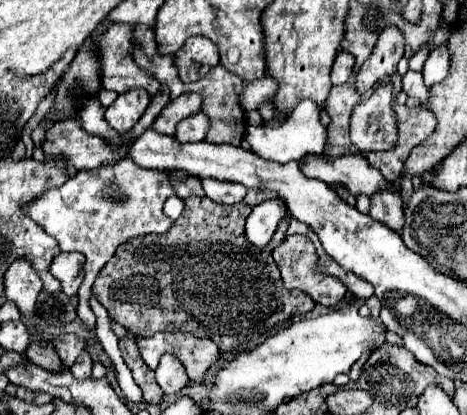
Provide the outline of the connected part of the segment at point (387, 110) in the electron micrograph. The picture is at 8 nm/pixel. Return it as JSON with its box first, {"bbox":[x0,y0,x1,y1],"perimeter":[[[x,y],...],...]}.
{"bbox":[350,83,398,151],"perimeter":[[[382,83],[374,89],[374,93],[356,105],[350,119],[350,141],[358,151],[388,151],[396,147],[398,141],[398,119],[392,109],[392,83]]]}

